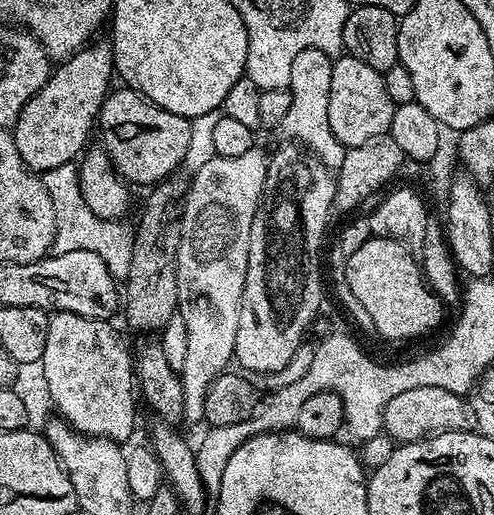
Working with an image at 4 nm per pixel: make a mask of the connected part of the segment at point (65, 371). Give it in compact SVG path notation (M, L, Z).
M70 311L52 313L48 318L42 362L51 402L55 410L57 407L60 411L61 418L80 433L108 437L117 443L124 443L131 435L136 421L134 359L110 326L108 321L74 315Z

